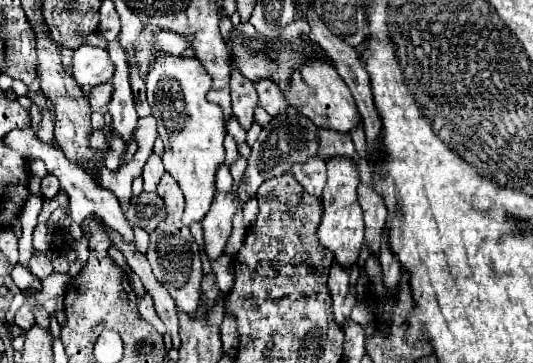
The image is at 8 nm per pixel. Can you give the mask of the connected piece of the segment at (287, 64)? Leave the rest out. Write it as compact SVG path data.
M248 22L248 24L238 24L232 28L230 32L230 42L228 42L228 48L232 50L234 54L234 60L240 68L240 72L252 80L252 82L260 82L262 78L268 78L272 82L276 82L276 86L284 92L286 88L290 88L290 82L292 82L292 74L302 68L304 64L308 64L312 58L316 60L324 60L326 64L334 66L334 62L328 58L328 54L324 52L324 48L320 48L320 44L314 44L312 40L304 40L300 38L300 24L298 22L292 22L290 26L286 26L282 30L282 34L278 38L272 38L268 40L266 36L258 34L254 30L254 26Z

